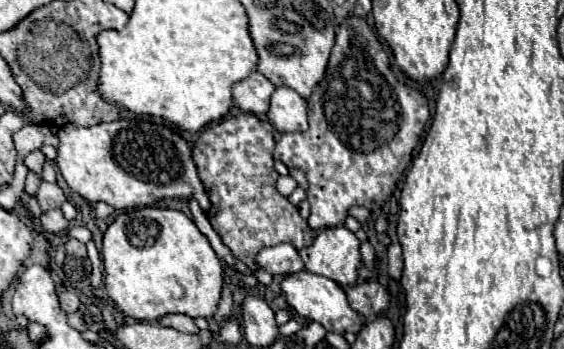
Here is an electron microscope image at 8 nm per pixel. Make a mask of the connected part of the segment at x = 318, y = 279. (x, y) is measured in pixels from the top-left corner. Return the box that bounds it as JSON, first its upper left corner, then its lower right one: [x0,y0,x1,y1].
[281,271,365,333]

